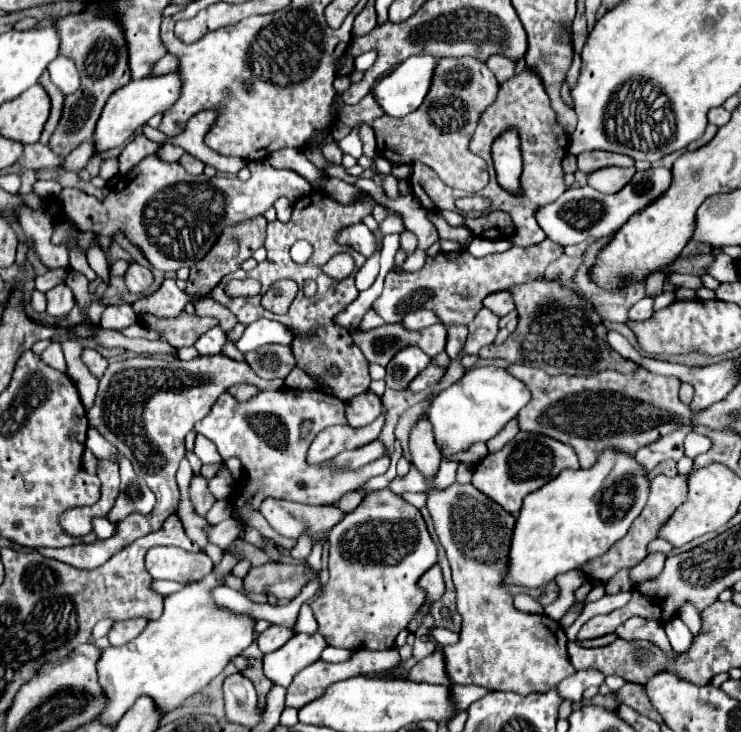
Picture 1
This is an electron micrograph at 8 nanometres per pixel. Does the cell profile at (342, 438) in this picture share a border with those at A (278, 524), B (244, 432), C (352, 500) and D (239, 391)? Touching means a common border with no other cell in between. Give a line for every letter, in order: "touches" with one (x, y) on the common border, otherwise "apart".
A: apart
B: touches (313, 440)
C: apart
D: apart

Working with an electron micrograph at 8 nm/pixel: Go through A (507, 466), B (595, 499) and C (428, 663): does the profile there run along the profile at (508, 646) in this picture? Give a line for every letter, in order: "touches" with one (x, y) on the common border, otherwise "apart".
A: touches (492, 500)
B: touches (508, 552)
C: touches (445, 668)

